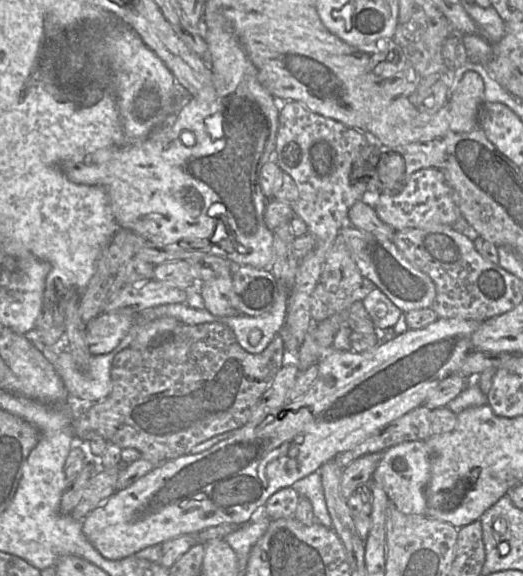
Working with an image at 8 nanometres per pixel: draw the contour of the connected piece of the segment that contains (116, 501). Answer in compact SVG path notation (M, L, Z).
M439 318L422 329L408 329L406 332L397 335L393 339L384 339L384 341L380 342L376 347L362 353L357 353L353 350L341 351L331 348L331 350L320 360L317 378L303 397L294 402L284 404L272 411L271 414L266 417L260 417L257 420L249 421L240 429L233 431L233 435L228 439L215 444L199 454L182 455L176 459L169 460L156 466L132 485L123 490L117 491L98 508L90 512L82 520L83 533L103 557L110 560L119 560L134 555L146 547L162 544L181 535L198 534L209 527L219 526L221 524L244 524L248 522L263 510L267 500L278 490L292 487L296 481L309 474L317 472L326 462L335 460L339 454L348 451L364 439L372 436L377 431L387 426L392 421L424 404L430 392L435 389L442 380L457 373L467 355L474 350L472 346L472 335L481 323L482 322L456 318Z

